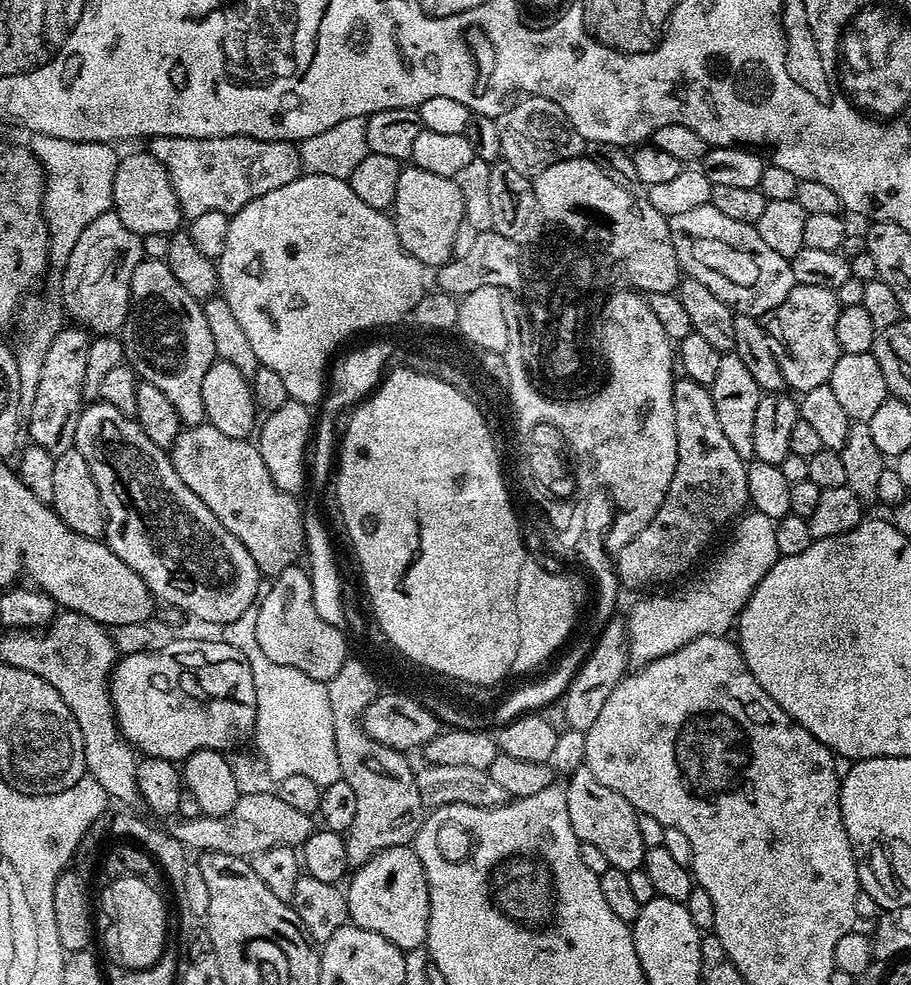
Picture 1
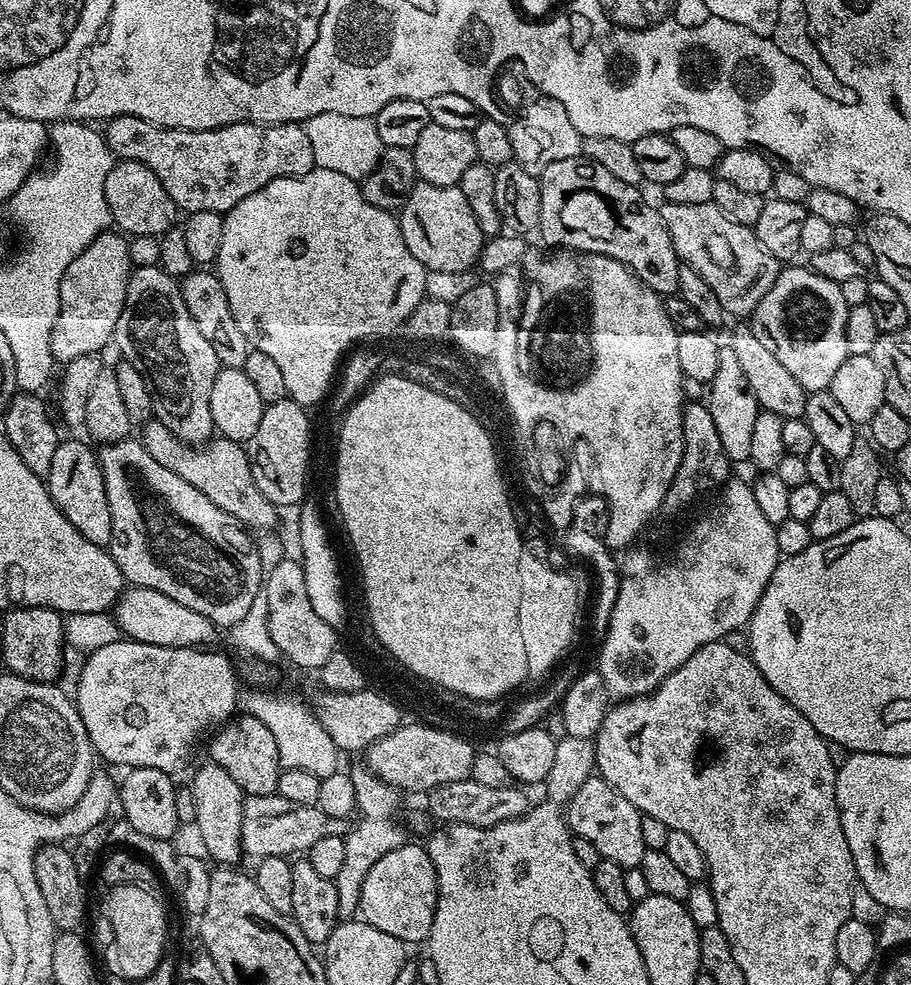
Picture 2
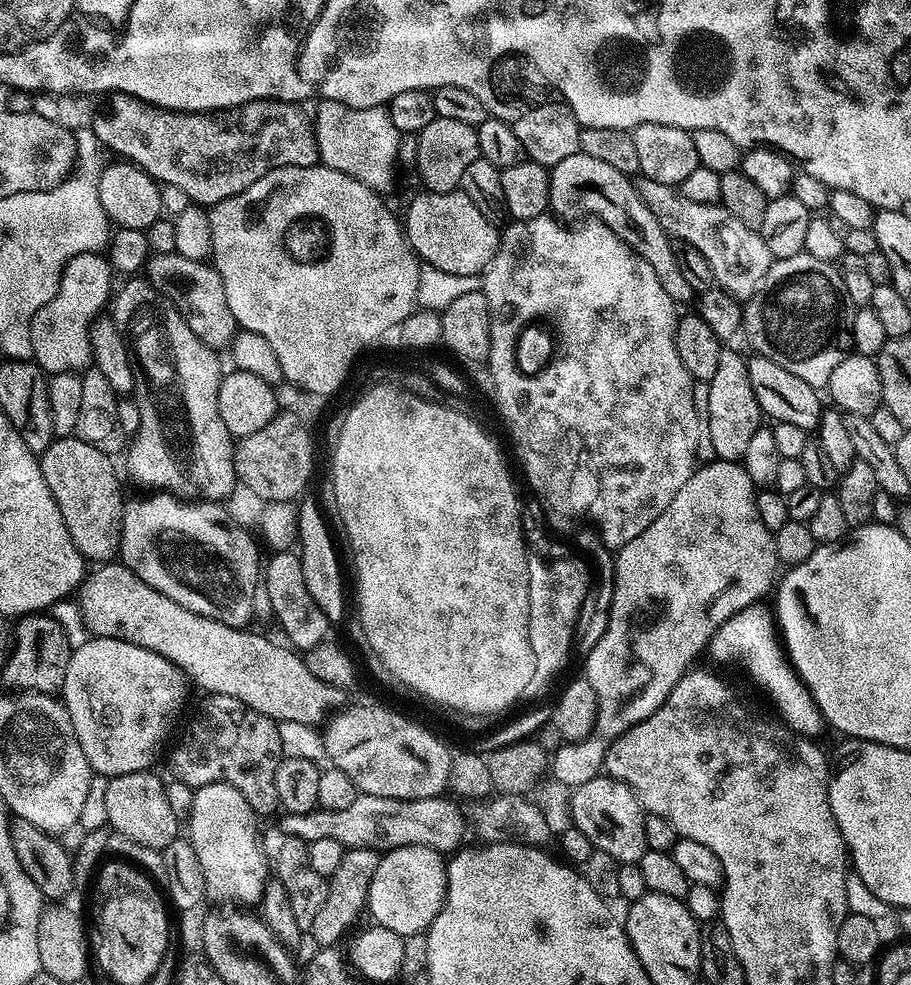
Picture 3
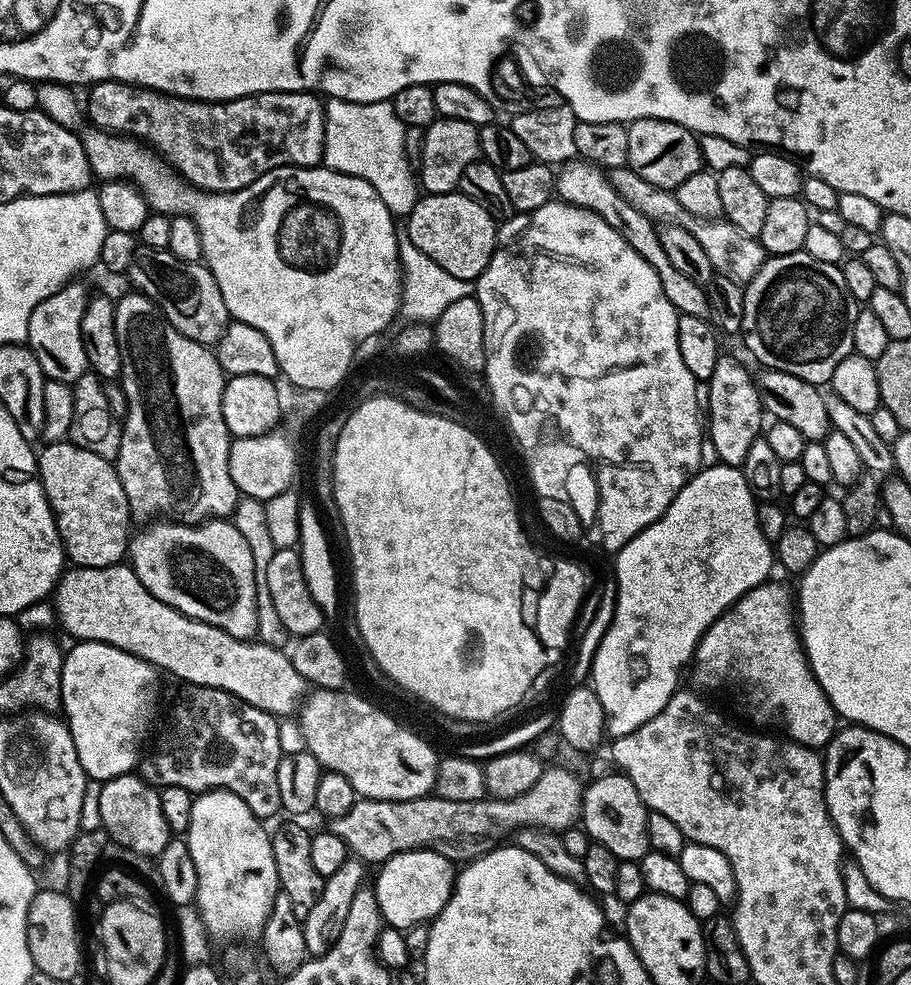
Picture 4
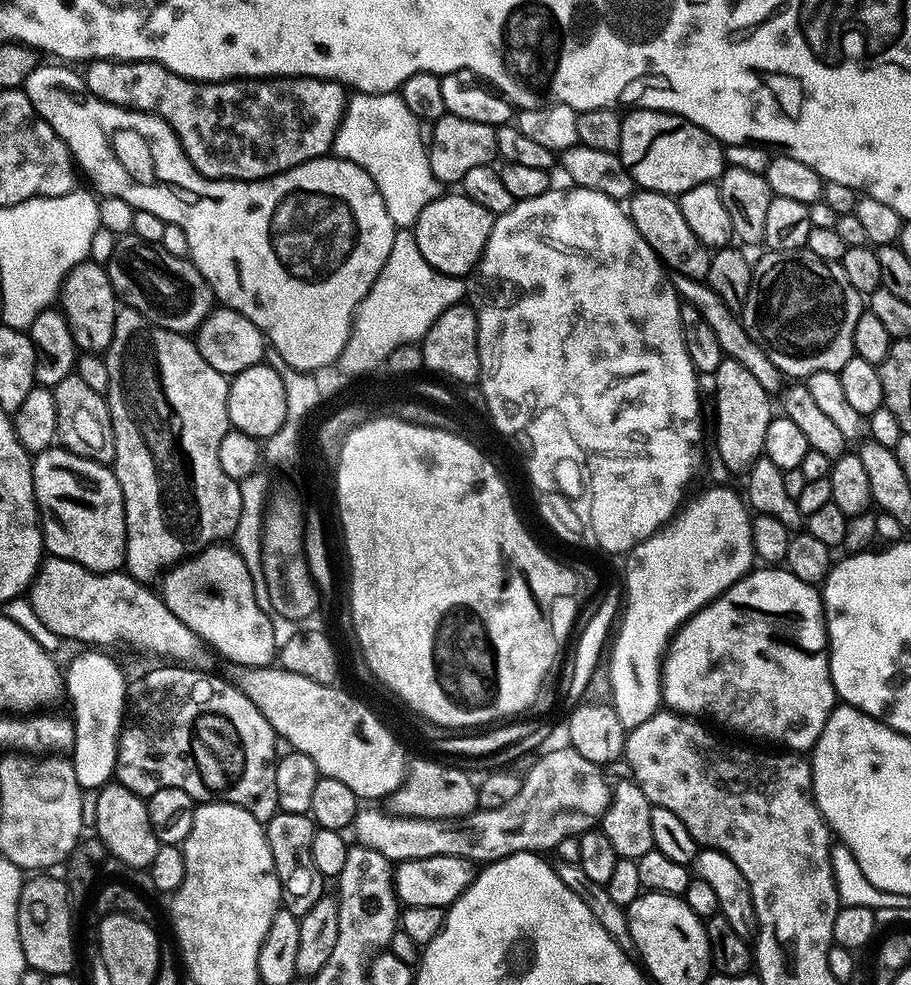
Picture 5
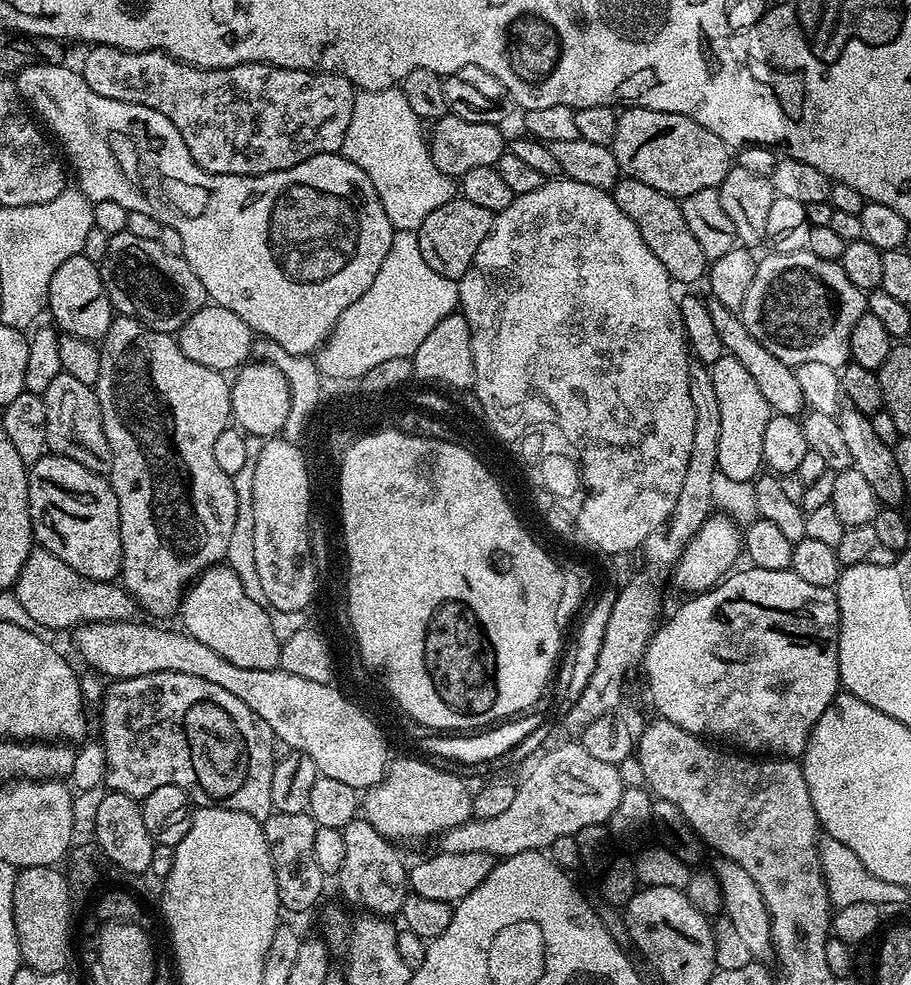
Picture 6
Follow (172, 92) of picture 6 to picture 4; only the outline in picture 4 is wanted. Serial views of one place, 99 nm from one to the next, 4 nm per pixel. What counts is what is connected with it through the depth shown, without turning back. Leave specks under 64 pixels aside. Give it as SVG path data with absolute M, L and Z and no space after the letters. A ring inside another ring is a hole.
M97 80L95 81L95 83L91 85L91 87L87 89L87 92L88 92L88 104L86 100L86 116L87 119L88 116L90 119L92 119L92 121L90 121L91 127L100 128L101 130L103 130L103 132L114 132L117 134L123 134L125 136L130 136L137 140L144 141L145 144L155 148L156 151L159 152L160 155L163 156L164 159L167 160L168 163L171 164L172 167L176 169L177 174L179 174L182 179L188 181L188 183L192 184L196 188L201 188L204 192L237 192L238 190L242 190L246 186L250 186L250 182L254 182L258 178L262 178L262 174L266 174L267 172L269 172L270 170L274 170L275 168L286 168L289 166L294 168L315 168L324 159L325 101L321 99L321 97L317 95L317 93L314 92L256 92L252 96L243 96L242 98L234 98L233 100L187 100L186 98L182 98L181 96L171 96L170 94L166 94L165 92L156 92L152 88L142 88L138 84L127 84L126 82L122 82L121 80Z

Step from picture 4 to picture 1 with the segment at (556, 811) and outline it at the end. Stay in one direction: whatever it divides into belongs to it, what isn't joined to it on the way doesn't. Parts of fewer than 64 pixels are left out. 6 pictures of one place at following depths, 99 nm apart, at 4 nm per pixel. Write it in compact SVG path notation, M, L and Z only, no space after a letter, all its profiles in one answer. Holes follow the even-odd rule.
M245 791L234 802L234 810L221 816L201 815L189 820L177 819L170 833L178 842L193 853L217 852L218 854L234 854L251 858L271 848L299 849L310 838L314 830L312 816L302 814L302 810L293 810L287 802L276 796L275 791Z

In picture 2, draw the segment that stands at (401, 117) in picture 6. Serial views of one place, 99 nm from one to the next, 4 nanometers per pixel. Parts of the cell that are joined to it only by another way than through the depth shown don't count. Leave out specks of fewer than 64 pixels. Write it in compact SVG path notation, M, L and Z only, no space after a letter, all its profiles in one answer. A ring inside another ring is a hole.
M314 114L314 118L303 121L302 127L306 130L306 138L310 138L310 150L314 150L318 168L338 170L338 174L346 174L346 178L360 182L380 164L385 147L371 116Z

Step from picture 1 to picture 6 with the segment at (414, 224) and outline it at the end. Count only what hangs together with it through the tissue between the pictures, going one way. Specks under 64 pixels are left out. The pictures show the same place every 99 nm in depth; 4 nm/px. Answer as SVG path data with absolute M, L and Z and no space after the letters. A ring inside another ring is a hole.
M454 198L446 202L446 206L438 206L434 214L422 222L422 226L416 232L418 246L422 246L422 258L433 270L438 270L446 278L459 281L461 276L470 270L474 262L474 254L478 254L478 246L490 234L494 214L482 206L474 206L474 202L463 198Z

